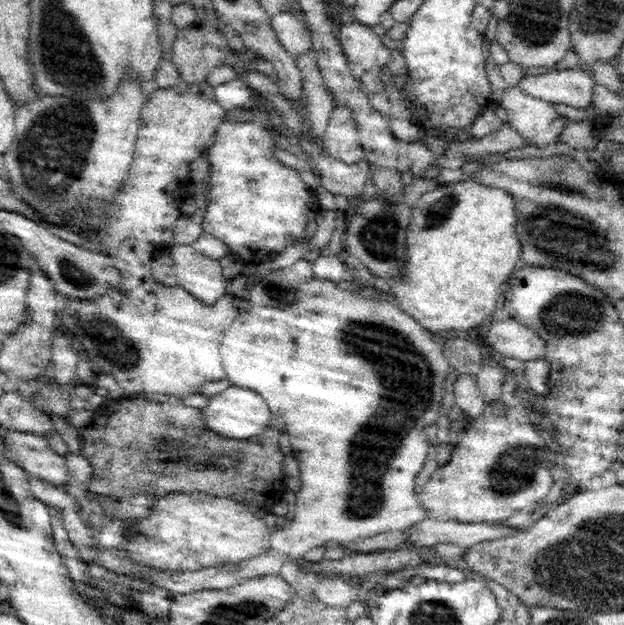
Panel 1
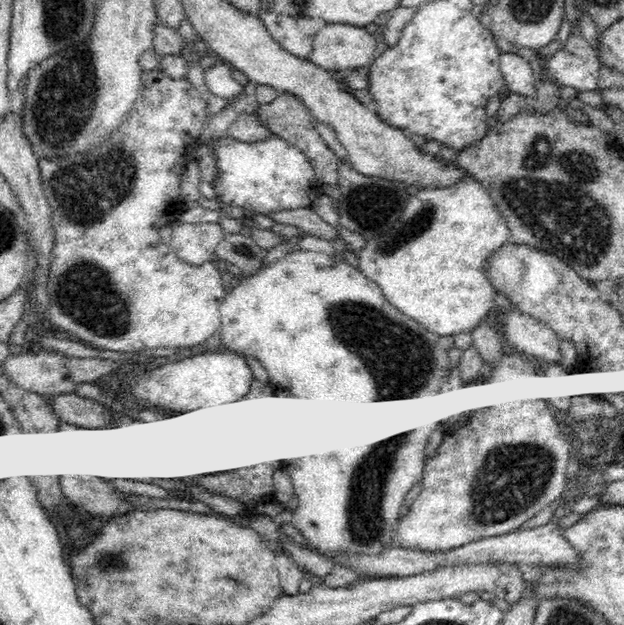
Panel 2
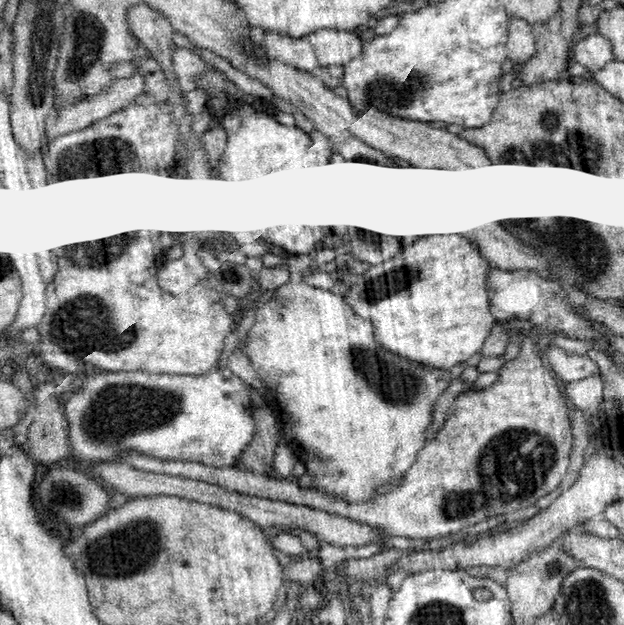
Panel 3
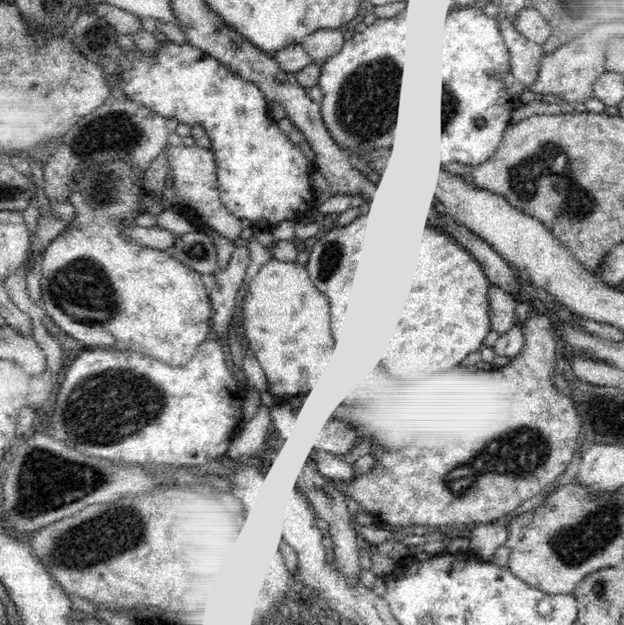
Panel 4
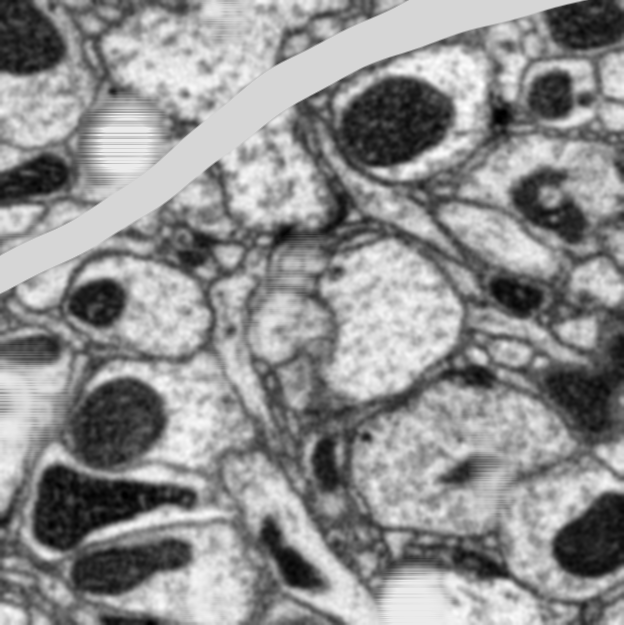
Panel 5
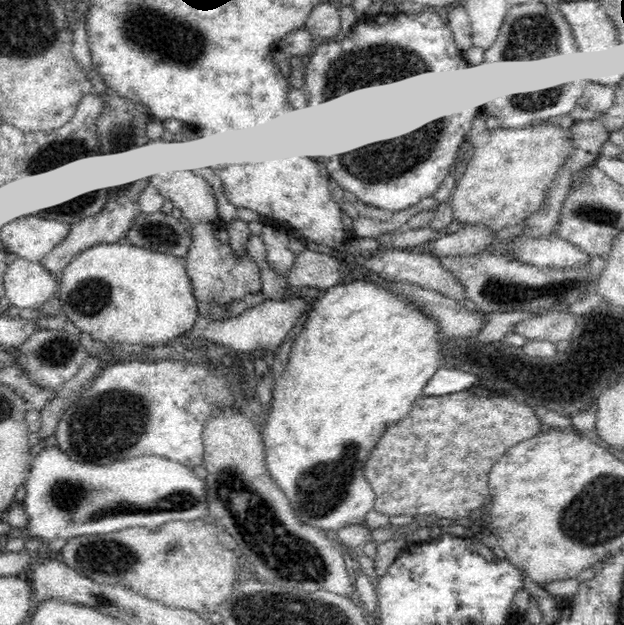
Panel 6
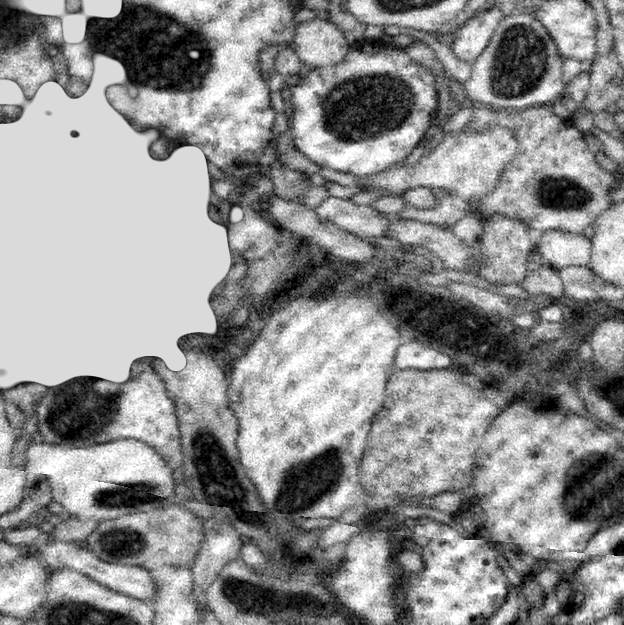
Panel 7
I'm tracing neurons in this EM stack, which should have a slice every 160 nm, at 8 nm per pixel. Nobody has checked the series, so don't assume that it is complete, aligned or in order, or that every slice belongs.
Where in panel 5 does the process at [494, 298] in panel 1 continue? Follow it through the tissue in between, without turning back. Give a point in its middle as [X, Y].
[395, 311]

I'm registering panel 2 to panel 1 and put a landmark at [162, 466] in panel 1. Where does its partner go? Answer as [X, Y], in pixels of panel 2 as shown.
[164, 491]

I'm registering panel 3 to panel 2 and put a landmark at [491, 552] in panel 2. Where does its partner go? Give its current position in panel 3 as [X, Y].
[496, 538]

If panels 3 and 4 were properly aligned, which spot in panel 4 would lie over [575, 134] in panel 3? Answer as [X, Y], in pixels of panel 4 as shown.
[580, 167]

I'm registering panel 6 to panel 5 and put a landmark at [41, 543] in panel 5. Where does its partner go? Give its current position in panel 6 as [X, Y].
[34, 533]

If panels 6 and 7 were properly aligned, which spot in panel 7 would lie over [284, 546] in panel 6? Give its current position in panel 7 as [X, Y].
[293, 538]

